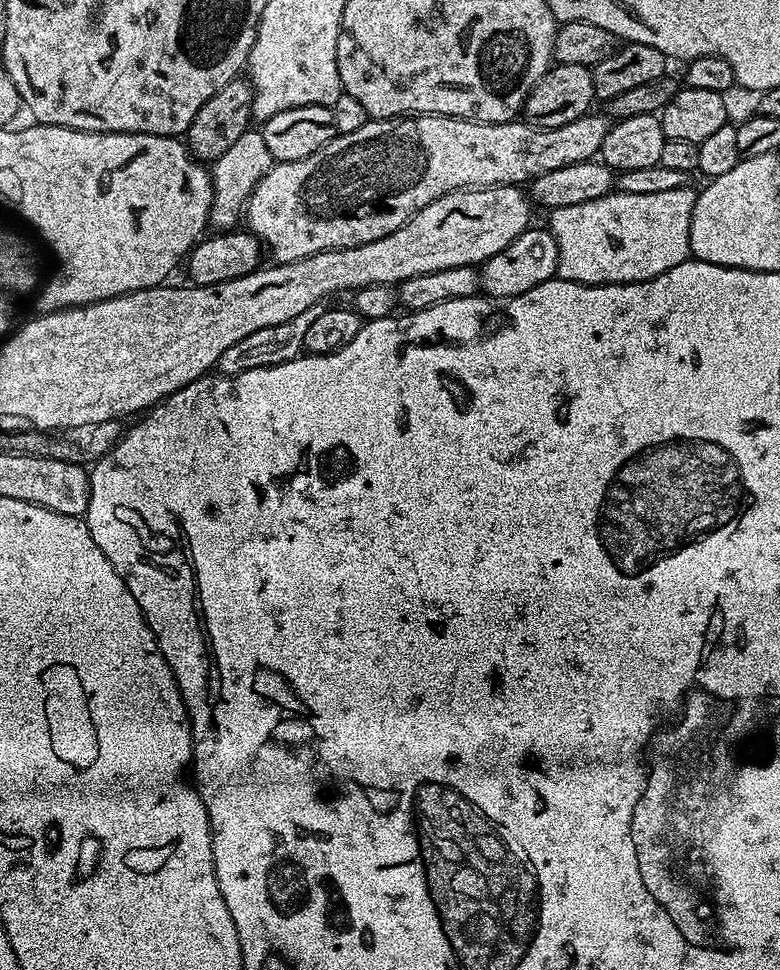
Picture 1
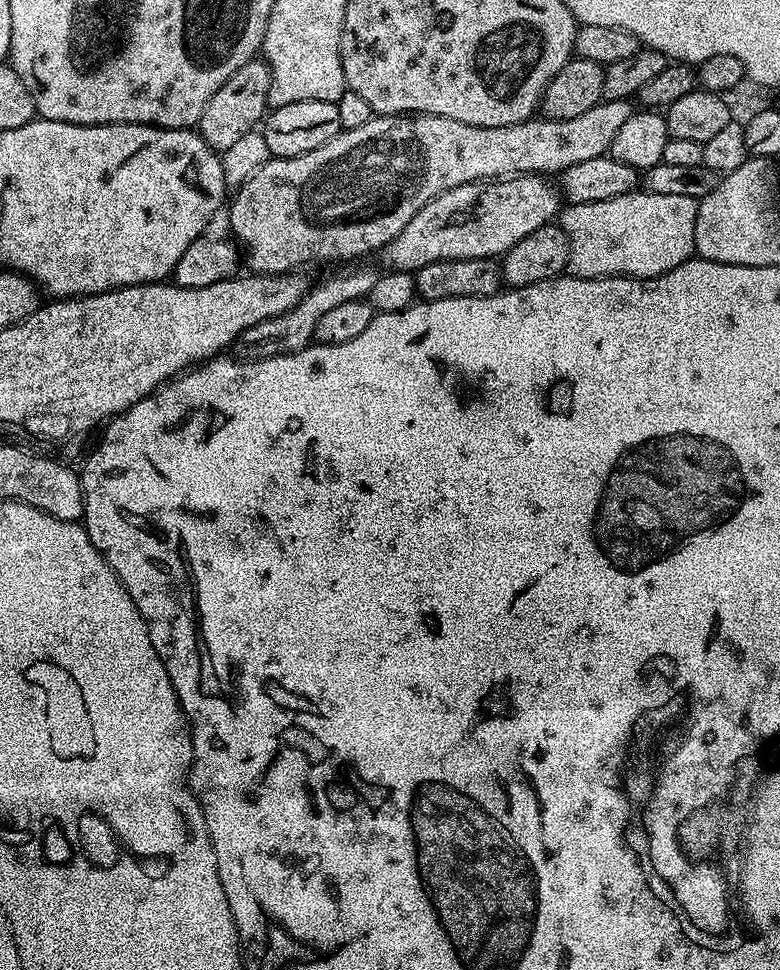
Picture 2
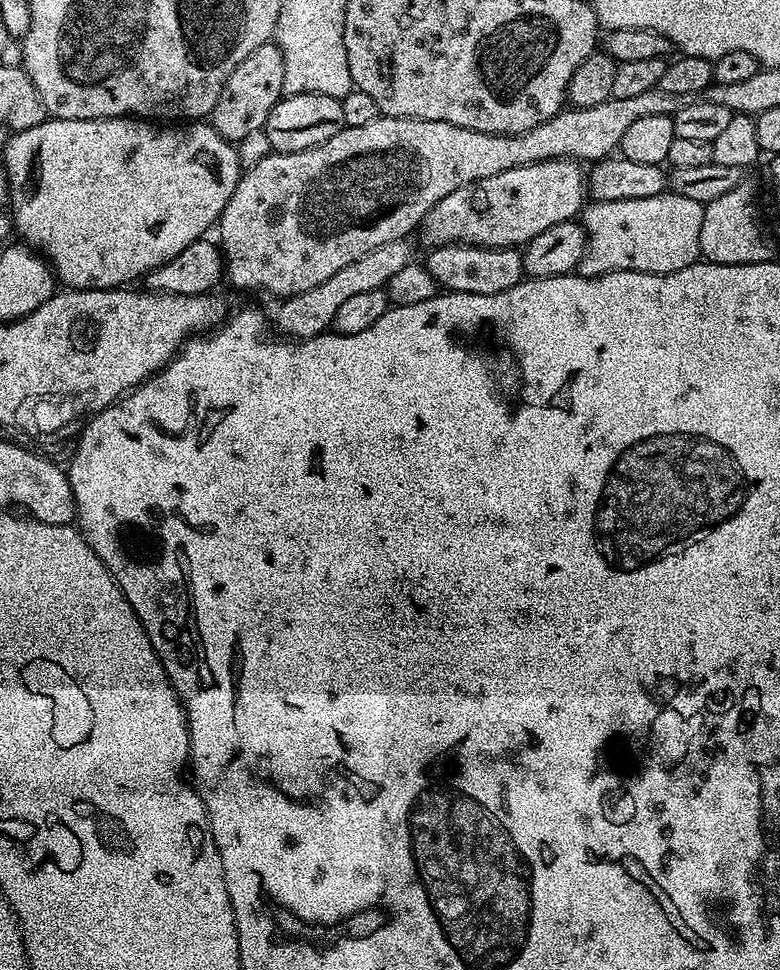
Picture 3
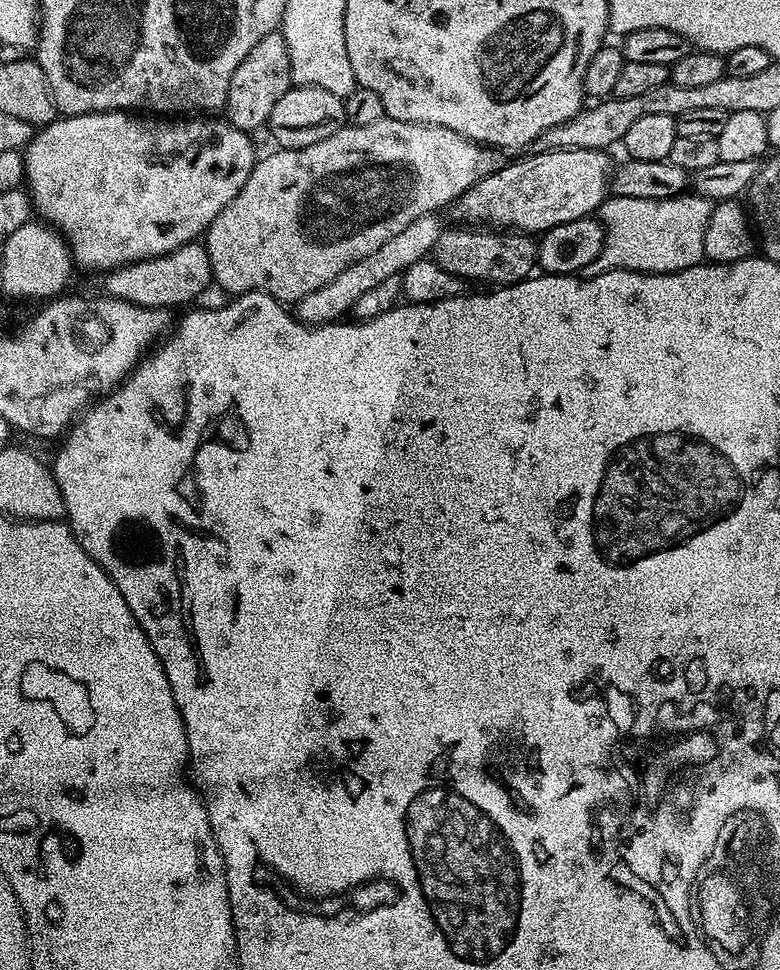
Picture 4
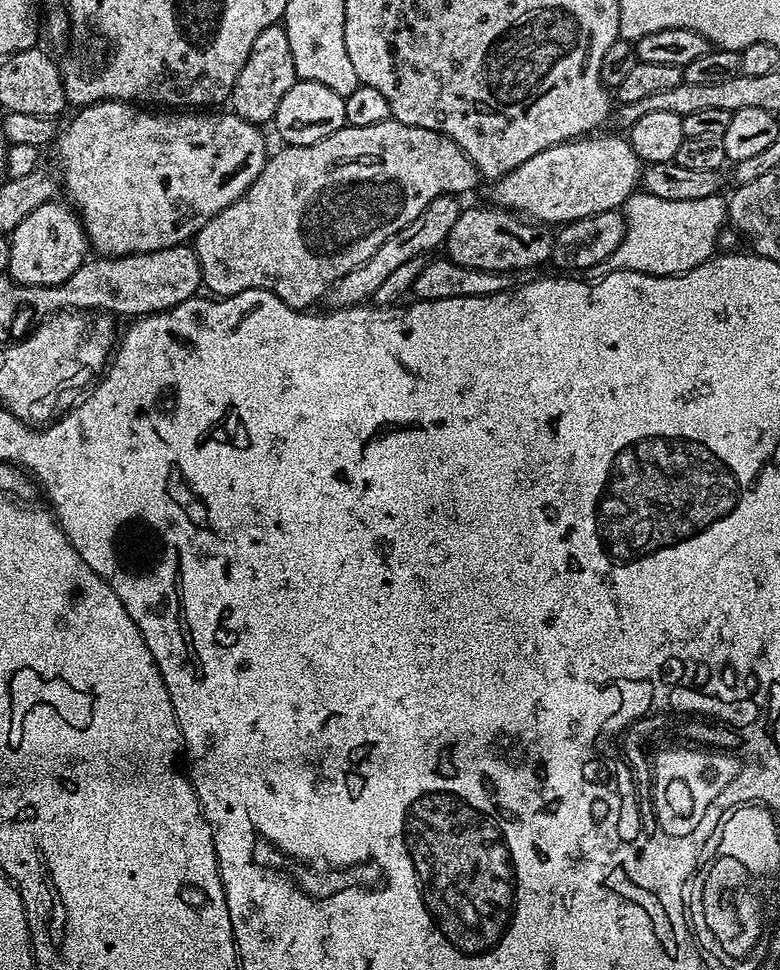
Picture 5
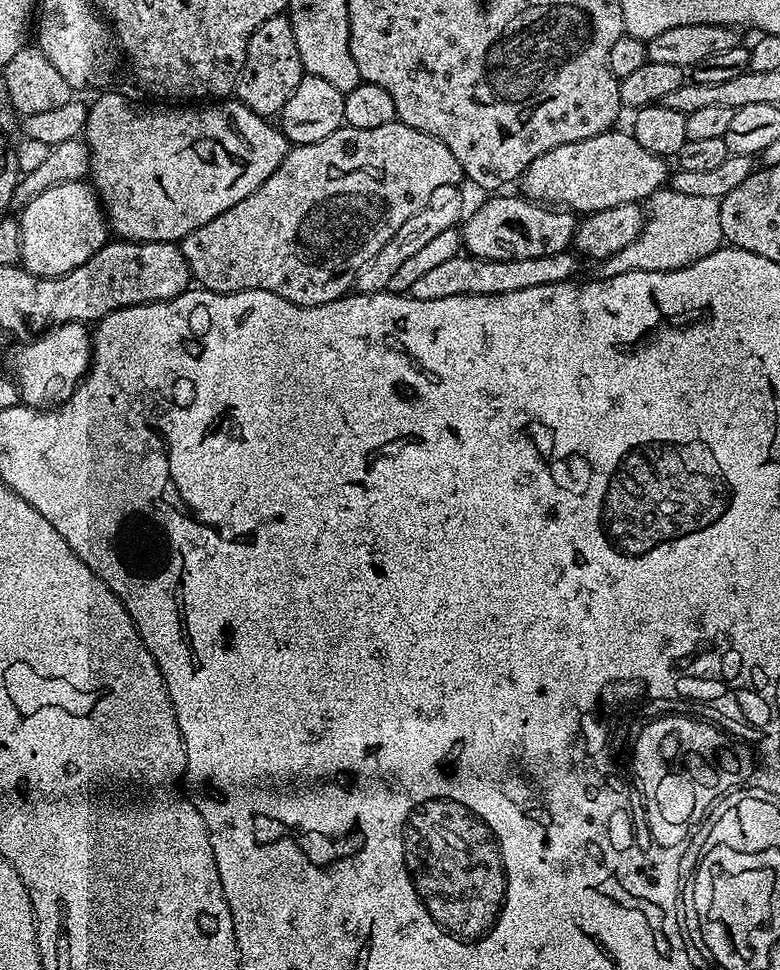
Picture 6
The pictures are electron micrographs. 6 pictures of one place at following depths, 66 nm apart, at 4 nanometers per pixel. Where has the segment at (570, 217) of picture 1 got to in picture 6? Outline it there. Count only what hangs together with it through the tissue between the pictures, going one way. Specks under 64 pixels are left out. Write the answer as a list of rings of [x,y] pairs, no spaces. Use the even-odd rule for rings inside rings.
[[[665,186],[648,197],[644,229],[638,238],[626,250],[597,263],[595,275],[605,280],[627,272],[673,272],[714,254],[724,243],[719,200],[682,194]]]

